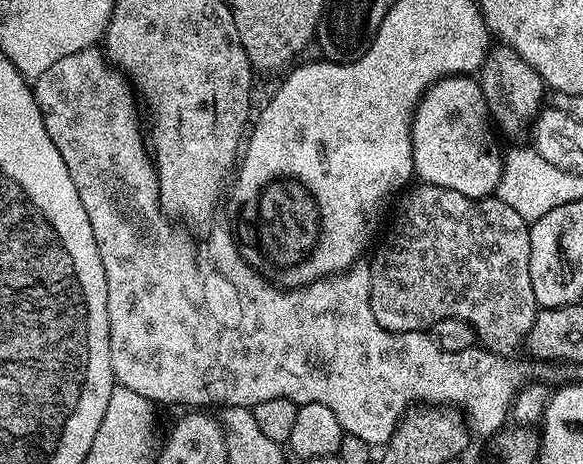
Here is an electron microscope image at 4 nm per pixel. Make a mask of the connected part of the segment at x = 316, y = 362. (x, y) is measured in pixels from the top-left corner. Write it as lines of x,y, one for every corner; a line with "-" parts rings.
98,47
82,48
75,54
65,58
57,58
53,66
49,66
40,76
34,77
33,91
35,101
41,110
41,118
53,146
65,160
69,170
69,178
73,178
73,186
77,186
77,194
81,198
81,206
85,206
85,214
89,214
89,226
93,226
93,238
97,238
97,250
101,254
101,266
105,266
107,279
107,317
109,318
109,358
111,369
115,375
116,385
137,390
158,405
187,404
183,406
230,406
240,404
242,408
251,408
257,402
265,402
265,398
289,398
294,404
320,404
329,406
333,414
337,414
337,422
341,422
344,433
348,436
365,438
365,442
372,446
386,445
387,439
399,425
399,419
404,412
412,407
414,396
424,396
424,401
434,402
439,406
458,406
465,410
468,429
472,433
480,432
483,436
492,437
508,423
509,413
519,389
528,383
527,368
523,364
514,364
514,359
498,356
496,352
489,352
482,346
452,350
440,348
434,335
427,332
390,332
373,318
371,305
371,270
366,263
356,262
345,272
337,272
333,276
322,276
312,284
296,287
291,292
278,292
273,285
267,284
263,276
258,276
249,265
243,261
235,240
227,228
215,228
208,234
207,240
199,245
186,244
179,240
175,248
179,252
167,252
167,222
168,217
161,211
159,204
159,176
155,172
155,161
149,155
148,145
145,143
145,132
139,129
139,108
133,85
126,75
116,65
107,59

